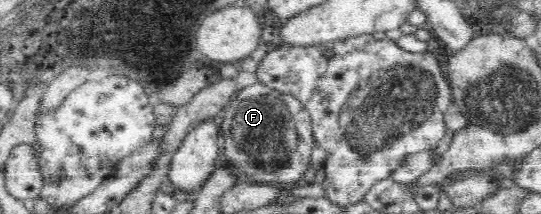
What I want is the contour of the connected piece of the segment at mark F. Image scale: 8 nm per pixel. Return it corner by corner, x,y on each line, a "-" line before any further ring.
260,82
248,86
228,103
220,128
222,143
226,143
222,153
234,163
236,171
250,173
252,183
293,183
311,166
312,145
315,143
311,116
293,95
279,94

